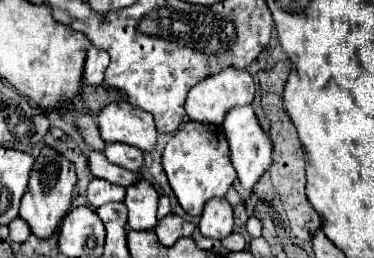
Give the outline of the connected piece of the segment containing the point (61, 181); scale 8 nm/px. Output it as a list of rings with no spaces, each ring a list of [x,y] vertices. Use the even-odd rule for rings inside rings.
[[[44,145],[40,155],[36,157],[36,163],[30,173],[28,189],[22,197],[20,205],[20,217],[30,225],[32,233],[38,237],[50,237],[60,223],[60,219],[66,215],[72,199],[72,189],[76,185],[76,169],[74,163],[68,161],[62,153],[52,149],[50,145]]]

